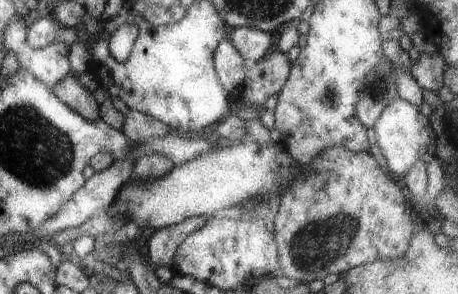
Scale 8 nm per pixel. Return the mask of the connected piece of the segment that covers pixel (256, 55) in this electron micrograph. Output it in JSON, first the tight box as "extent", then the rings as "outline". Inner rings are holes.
{"extent":[226,26,272,69],"outline":[[[248,26],[227,29],[226,37],[242,55],[246,69],[262,59],[272,45],[272,37],[268,33]]]}

